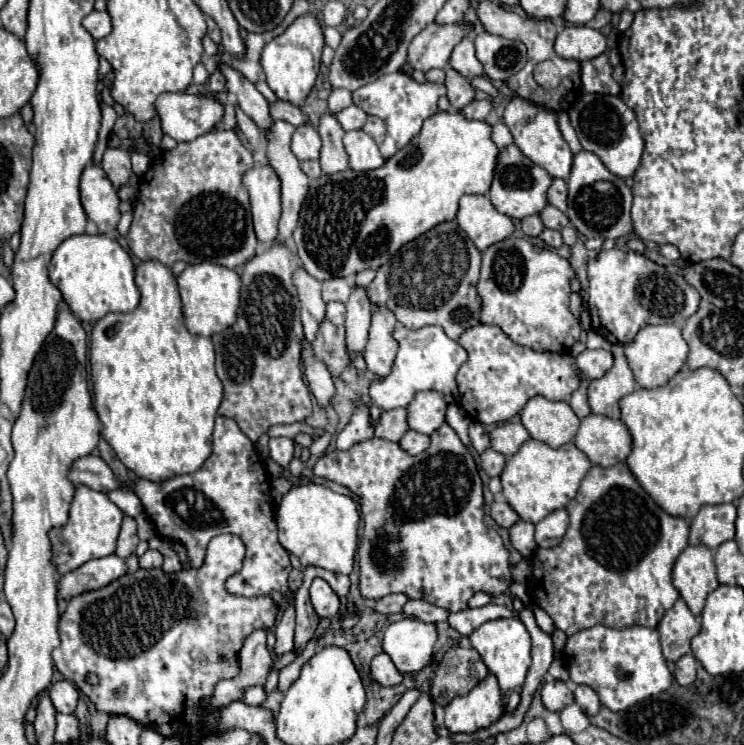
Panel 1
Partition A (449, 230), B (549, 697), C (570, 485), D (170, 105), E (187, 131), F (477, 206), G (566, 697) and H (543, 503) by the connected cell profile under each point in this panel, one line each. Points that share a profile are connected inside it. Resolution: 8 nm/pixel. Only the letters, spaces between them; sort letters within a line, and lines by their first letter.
A
B G
C H
D E
F

